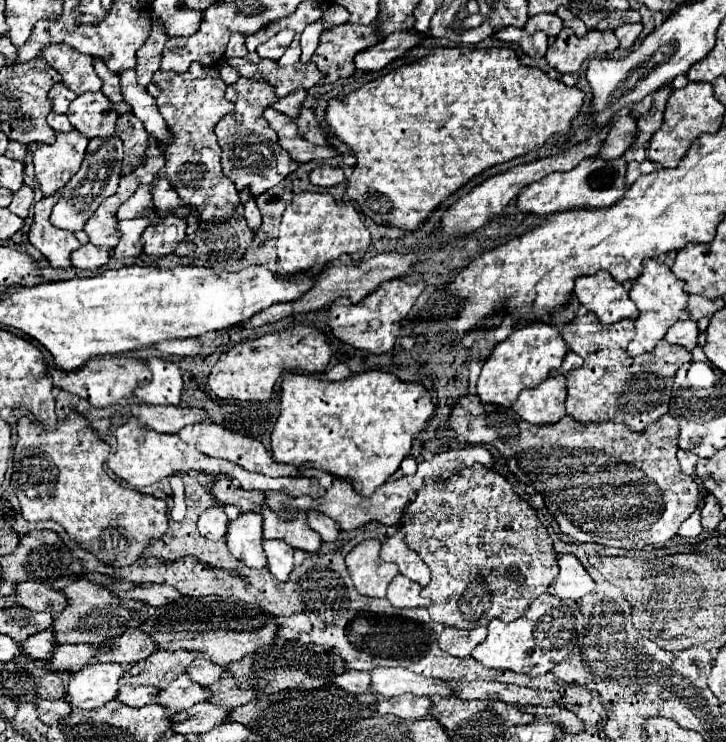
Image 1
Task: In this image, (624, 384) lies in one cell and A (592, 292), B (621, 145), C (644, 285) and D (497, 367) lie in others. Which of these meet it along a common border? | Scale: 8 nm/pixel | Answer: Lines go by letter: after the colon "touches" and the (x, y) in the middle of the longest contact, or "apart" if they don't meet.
A: touches (606, 324)
B: apart
C: touches (633, 338)
D: touches (562, 338)

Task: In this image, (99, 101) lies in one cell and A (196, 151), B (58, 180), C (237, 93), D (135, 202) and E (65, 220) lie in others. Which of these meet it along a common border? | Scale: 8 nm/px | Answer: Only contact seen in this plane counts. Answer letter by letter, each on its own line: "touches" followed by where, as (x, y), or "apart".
A: apart
B: touches (82, 134)
C: apart
D: apart
E: touches (101, 136)

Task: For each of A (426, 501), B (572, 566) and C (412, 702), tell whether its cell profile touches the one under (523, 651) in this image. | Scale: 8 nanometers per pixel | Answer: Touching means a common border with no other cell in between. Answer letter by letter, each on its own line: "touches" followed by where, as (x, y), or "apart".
A: touches (521, 616)
B: touches (561, 599)
C: apart

